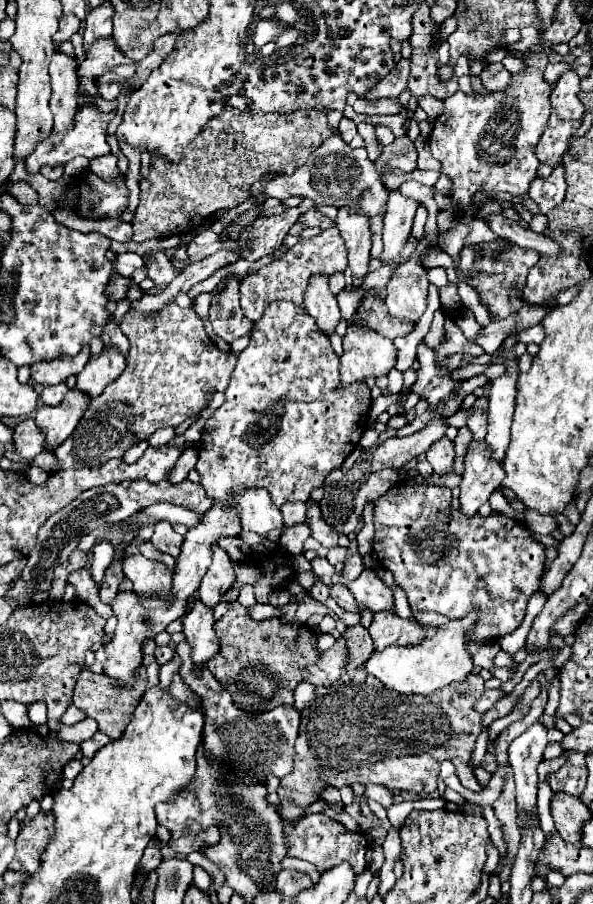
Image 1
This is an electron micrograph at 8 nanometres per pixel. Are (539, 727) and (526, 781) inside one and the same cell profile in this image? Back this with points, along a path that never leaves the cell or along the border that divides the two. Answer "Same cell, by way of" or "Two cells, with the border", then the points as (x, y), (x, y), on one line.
Same cell, by way of (515, 757)

